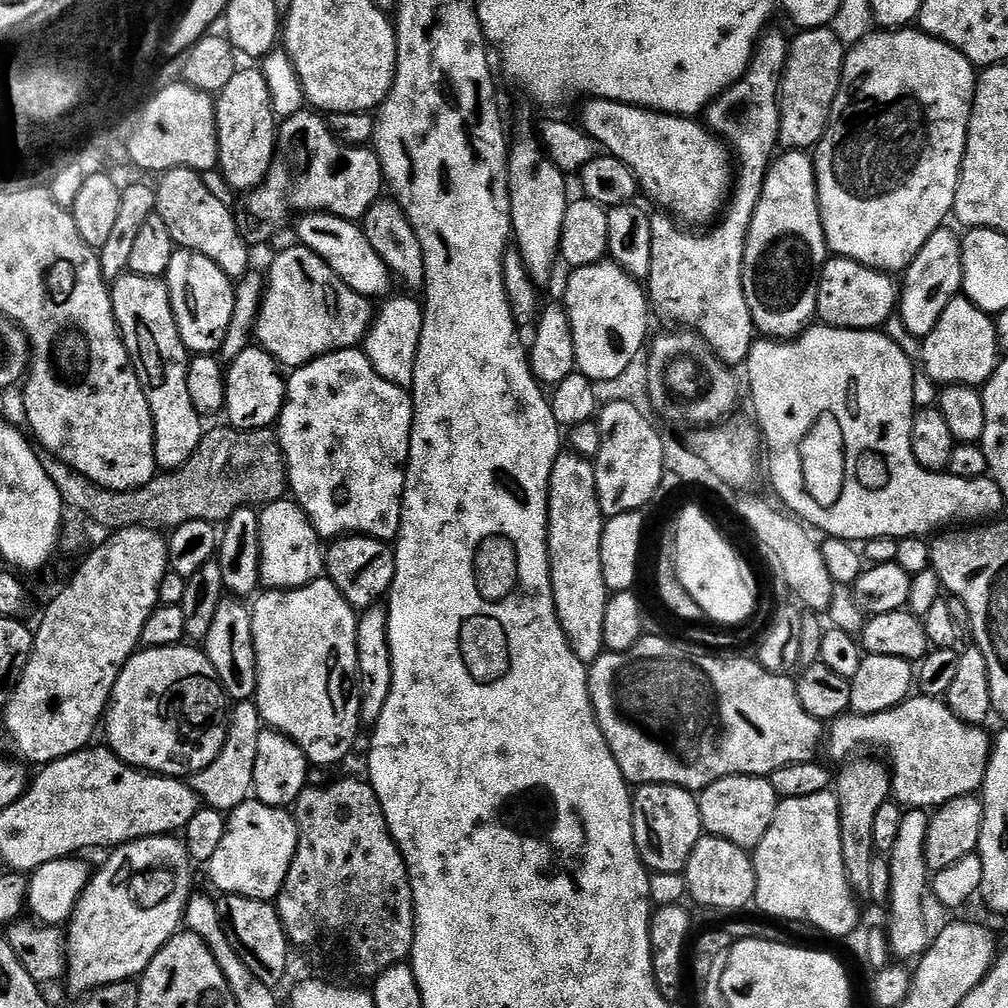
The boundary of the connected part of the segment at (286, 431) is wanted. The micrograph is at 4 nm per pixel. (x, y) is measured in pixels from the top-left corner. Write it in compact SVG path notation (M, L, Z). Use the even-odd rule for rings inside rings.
M359 347L328 352L287 377L284 409L278 421L278 448L286 469L287 491L308 515L317 536L328 542L352 535L395 541L400 533L400 511L404 509L404 469L411 433L411 395L379 376Z

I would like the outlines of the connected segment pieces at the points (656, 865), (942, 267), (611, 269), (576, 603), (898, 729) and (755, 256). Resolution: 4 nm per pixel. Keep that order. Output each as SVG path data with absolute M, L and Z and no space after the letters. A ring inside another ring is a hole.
M642 784L632 792L634 842L644 867L653 873L683 873L694 846L704 832L700 801L676 784Z
M942 226L930 238L926 238L926 246L918 250L908 267L902 273L902 287L898 292L898 320L912 336L923 338L934 330L938 318L942 318L942 310L957 296L961 295L964 275L960 262L961 241L958 236Z
M611 262L591 264L567 274L562 307L572 331L576 368L593 382L616 380L635 362L636 355L645 351L649 339L650 304L645 289Z
M561 454L556 457L550 482L548 483L548 578L552 584L552 602L556 607L556 617L564 637L568 639L568 647L586 666L605 651L602 622L608 597L610 595L602 578L600 562L600 534L604 529L606 517L600 511L598 494L596 493L596 469L585 457L575 454Z
M913 695L903 700L889 712L879 712L869 716L845 714L831 721L826 732L828 752L836 760L847 761L857 755L856 748L888 748L888 756L892 759L892 768L896 777L891 777L890 784L894 789L895 803L908 810L935 810L940 805L950 802L959 796L971 796L981 787L984 770L987 767L990 736L984 733L983 727L966 724L949 710L945 701L940 698Z
M804 150L781 151L768 165L762 194L748 222L748 237L744 243L742 286L746 294L746 306L750 306L757 333L768 338L795 338L813 323L816 316L816 281L820 279L820 269L829 256L820 217L813 157Z

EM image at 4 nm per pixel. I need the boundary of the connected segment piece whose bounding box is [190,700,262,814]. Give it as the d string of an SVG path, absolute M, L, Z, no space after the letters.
M241 700L231 709L228 722L228 741L223 750L206 766L190 778L190 787L207 807L231 814L238 805L253 795L254 762L258 758L258 738L262 731L260 711L252 700Z

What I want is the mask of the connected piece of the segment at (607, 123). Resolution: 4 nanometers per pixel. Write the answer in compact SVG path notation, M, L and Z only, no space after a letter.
M592 98L587 103L580 112L579 120L584 131L607 155L621 160L636 175L639 191L660 204L656 206L667 210L673 217L685 216L688 220L700 220L719 206L724 198L724 183L730 180L730 172L728 176L728 168L724 165L725 149L702 124L700 126L695 119L686 116L650 112L646 108L635 108L633 104L619 104L613 100Z

